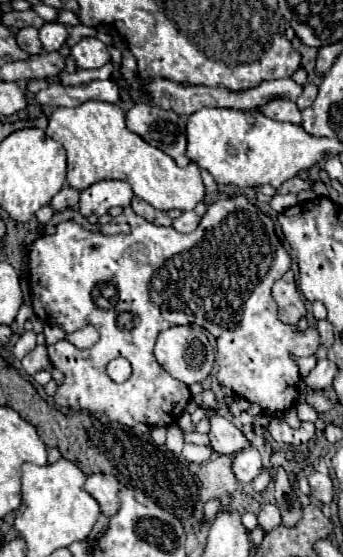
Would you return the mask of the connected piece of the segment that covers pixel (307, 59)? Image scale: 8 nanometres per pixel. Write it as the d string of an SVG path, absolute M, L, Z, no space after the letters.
M297 36L293 38L293 46L301 52L301 56L303 56L303 68L307 70L307 72L311 72L313 68L315 68L315 58L317 58L317 50L319 48L311 48L311 46L305 46Z

